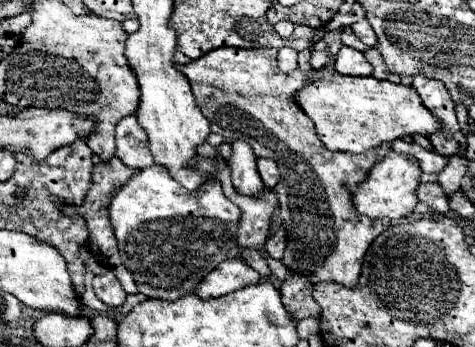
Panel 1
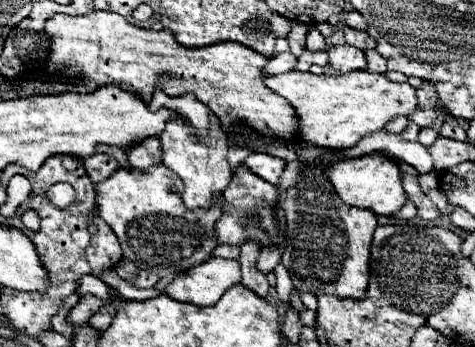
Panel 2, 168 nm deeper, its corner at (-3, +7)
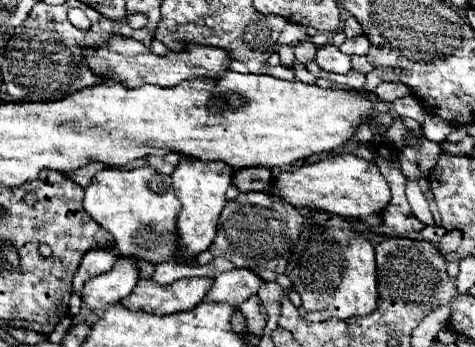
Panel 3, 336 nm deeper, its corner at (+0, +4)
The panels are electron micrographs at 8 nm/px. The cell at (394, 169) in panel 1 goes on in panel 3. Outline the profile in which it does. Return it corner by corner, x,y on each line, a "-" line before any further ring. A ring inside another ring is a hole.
353,154
335,156
329,160
299,166
293,170
283,170
275,178
271,192
281,196
283,200
287,200
289,204
293,204
297,208
317,208
317,210
333,212
333,214
339,214
345,218
381,214
391,200
389,184
385,182
385,178
377,170
377,166
373,162
367,162
365,158
359,158

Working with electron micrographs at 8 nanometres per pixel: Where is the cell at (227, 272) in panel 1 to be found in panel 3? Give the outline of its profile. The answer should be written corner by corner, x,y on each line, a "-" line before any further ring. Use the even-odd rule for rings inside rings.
141,278
121,304
129,310
141,308
153,314
175,314
177,310
191,310
203,302
211,284
211,278
181,278
161,286
149,278

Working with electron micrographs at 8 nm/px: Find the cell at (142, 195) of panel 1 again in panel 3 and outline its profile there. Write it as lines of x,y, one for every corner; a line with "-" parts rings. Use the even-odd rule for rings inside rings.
149,166
135,170
105,168
97,172
93,182
85,188
83,208
113,236
115,250
119,250
119,254
135,256
151,264
179,258
181,244
177,234
177,216
181,202
175,196
169,176

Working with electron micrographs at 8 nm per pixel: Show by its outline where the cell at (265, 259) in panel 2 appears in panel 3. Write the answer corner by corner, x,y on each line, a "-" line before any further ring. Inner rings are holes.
233,268
229,272
219,274
213,280
213,286
207,292
205,300
209,300
209,302
227,302
227,304
239,306
243,300
247,300
249,296
257,294
261,282
263,280
251,270

